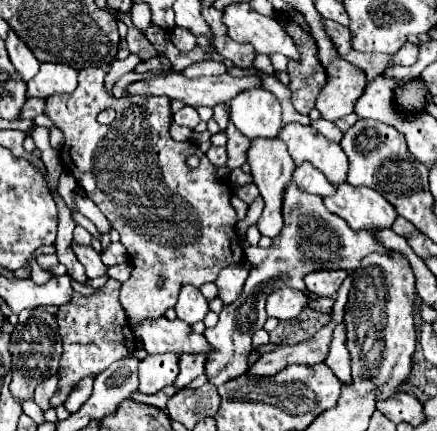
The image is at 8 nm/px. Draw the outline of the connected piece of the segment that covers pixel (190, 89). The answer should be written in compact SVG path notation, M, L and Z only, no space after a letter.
M168 70L168 74L160 74L160 76L154 76L154 78L148 78L148 80L140 80L140 82L132 82L128 88L126 88L126 94L140 94L140 96L168 96L170 100L180 100L188 106L210 106L214 108L216 104L220 102L226 102L232 100L232 96L238 96L240 92L244 92L244 88L260 88L262 86L262 76L254 74L254 76L242 76L242 78L236 78L236 76L230 76L228 72L222 74L222 76L214 76L214 78L184 78L180 72L176 70Z

